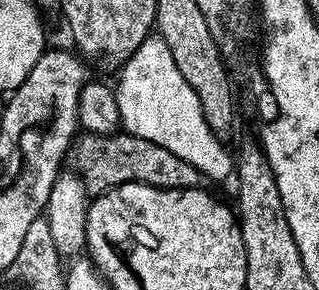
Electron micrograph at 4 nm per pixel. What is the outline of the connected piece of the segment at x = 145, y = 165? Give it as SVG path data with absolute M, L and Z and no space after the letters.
M124 131L78 136L71 149L71 161L72 157L77 164L76 176L80 177L89 195L103 193L106 189L114 189L128 181L160 189L195 189L203 181L199 170L191 167L191 163L179 159L179 155L171 155L167 147L159 147L159 143L151 143L151 139L143 139Z

